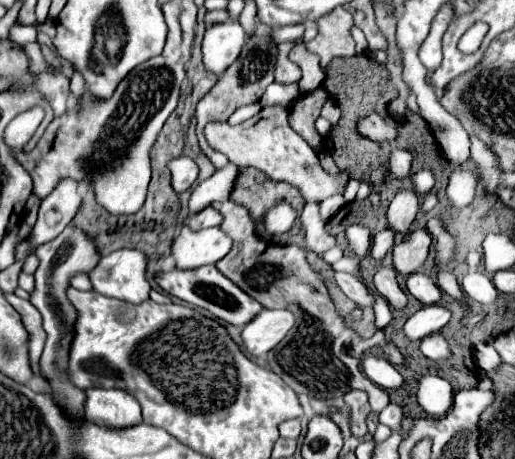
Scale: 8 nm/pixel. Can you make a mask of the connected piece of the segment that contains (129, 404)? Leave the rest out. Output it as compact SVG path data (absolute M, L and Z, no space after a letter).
M87 388L85 414L101 426L127 428L141 422L141 406L129 392L117 388Z

